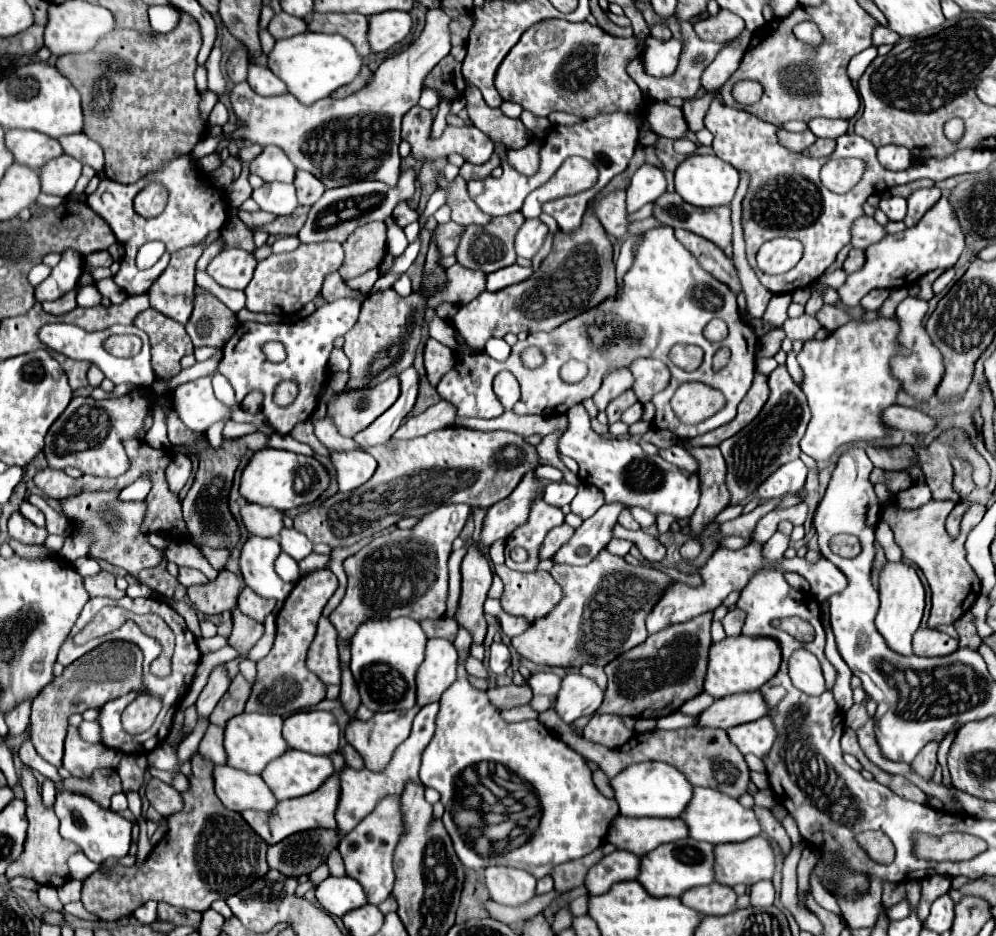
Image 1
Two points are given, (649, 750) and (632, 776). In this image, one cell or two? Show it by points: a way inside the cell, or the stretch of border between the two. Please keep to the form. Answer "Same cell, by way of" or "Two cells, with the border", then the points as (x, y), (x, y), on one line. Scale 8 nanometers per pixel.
Two cells, with the border (610, 780), (629, 765), (642, 762), (663, 762), (678, 769), (687, 778), (687, 781), (694, 786)

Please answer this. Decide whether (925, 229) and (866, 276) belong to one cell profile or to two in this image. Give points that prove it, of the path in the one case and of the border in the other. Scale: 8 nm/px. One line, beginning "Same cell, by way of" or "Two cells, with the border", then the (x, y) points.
Same cell, by way of (885, 257)

